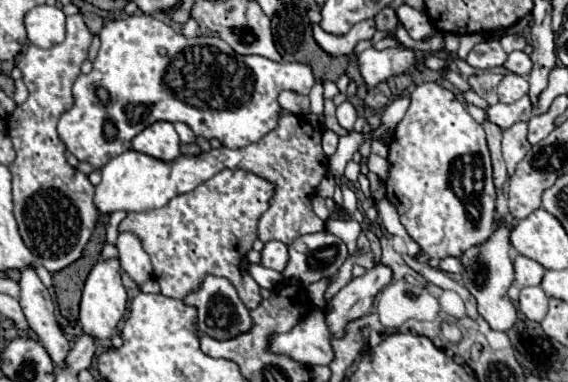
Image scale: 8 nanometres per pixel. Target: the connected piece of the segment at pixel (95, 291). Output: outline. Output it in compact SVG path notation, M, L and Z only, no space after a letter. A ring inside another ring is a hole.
M101 259L91 269L85 287L83 287L83 299L81 299L81 311L79 311L79 323L85 333L95 335L95 339L107 339L115 333L117 323L125 315L127 307L127 291L121 283L121 263L119 259Z

